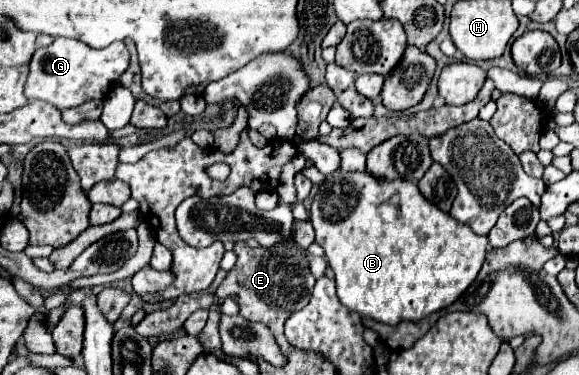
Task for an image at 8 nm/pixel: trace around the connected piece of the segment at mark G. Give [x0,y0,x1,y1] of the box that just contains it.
[24,38,128,110]

